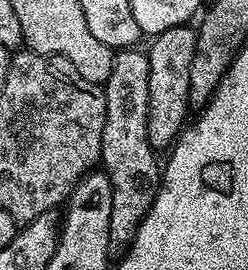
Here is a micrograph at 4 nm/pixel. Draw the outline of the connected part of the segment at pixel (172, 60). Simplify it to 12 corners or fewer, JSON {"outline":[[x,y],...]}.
{"outline":[[193,26],[148,47],[148,141],[173,147],[192,110]]}

